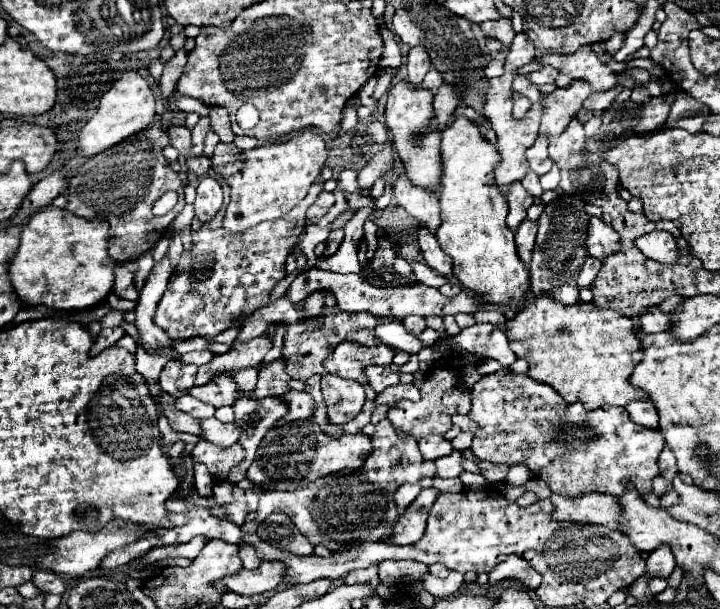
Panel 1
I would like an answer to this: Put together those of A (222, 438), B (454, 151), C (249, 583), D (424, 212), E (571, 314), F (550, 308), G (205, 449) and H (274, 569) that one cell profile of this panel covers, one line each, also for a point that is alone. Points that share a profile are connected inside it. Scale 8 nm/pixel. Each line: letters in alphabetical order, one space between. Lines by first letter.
A
B
C H
D
E F
G

